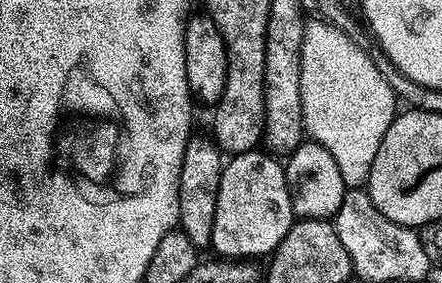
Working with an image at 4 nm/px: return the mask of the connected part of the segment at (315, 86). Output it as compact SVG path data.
M307 22L300 61L302 126L313 142L324 145L336 157L347 188L358 189L365 184L380 141L384 141L384 133L392 125L396 100L388 81L380 77L376 63L344 32L326 23Z

